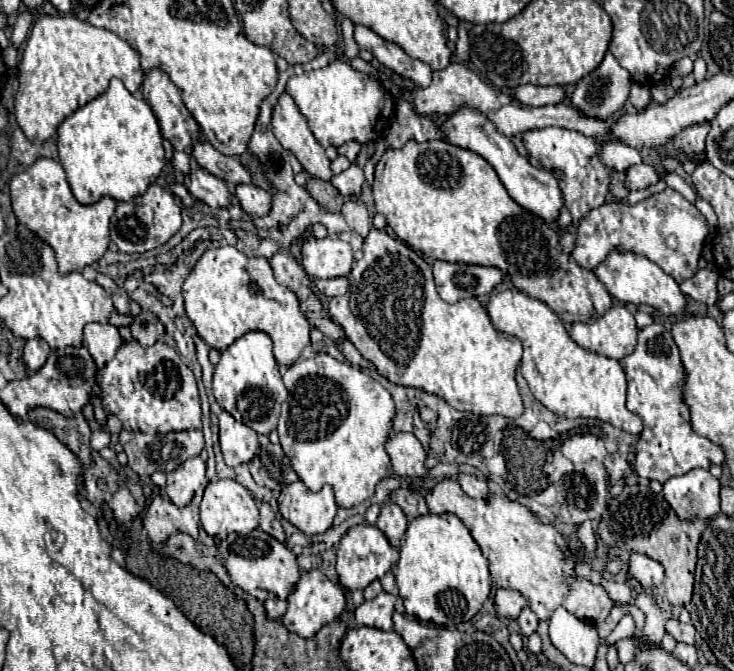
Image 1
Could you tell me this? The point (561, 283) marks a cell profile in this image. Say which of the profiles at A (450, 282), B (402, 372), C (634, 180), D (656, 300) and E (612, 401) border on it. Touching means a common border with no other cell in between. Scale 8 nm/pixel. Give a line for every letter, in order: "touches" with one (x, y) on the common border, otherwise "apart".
A: touches (473, 264)
B: touches (401, 240)
C: apart
D: touches (603, 286)
E: touches (543, 302)

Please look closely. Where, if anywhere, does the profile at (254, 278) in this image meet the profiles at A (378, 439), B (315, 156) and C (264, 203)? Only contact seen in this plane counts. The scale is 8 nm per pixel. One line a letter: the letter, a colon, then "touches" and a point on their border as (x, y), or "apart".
A: touches (296, 360)
B: apart
C: apart

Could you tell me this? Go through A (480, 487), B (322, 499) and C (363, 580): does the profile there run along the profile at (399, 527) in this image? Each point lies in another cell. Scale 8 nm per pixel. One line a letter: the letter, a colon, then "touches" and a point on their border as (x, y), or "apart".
A: apart
B: apart
C: touches (385, 536)

